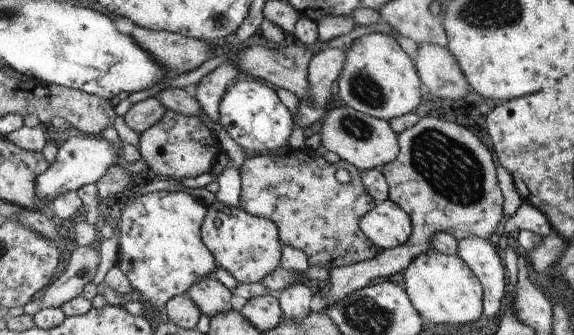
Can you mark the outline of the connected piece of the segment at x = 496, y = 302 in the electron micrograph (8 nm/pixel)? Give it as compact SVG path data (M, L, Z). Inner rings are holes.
M468 236L457 240L457 255L460 256L480 280L483 287L483 309L486 317L501 314L509 284L502 259L489 238Z

